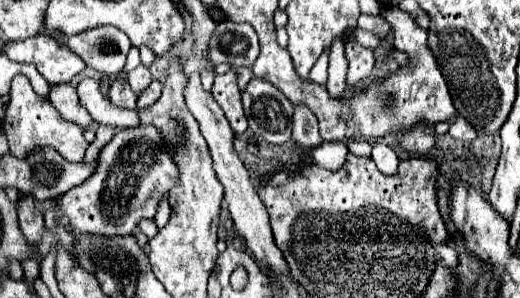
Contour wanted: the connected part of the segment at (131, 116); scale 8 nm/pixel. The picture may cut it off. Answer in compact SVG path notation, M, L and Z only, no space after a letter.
M84 79L78 83L78 97L80 103L88 109L88 113L92 115L92 119L96 123L104 123L104 125L116 125L120 129L128 129L128 127L138 127L140 125L140 117L138 111L128 111L128 109L120 109L114 107L104 93L100 93L100 85L94 79Z

